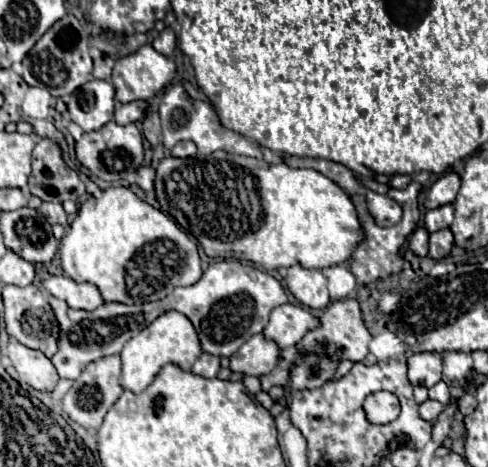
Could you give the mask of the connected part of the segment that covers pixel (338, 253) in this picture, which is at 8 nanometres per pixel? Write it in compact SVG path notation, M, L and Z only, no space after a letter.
M216 150L210 156L204 156L202 160L198 158L174 158L168 156L164 158L158 168L156 168L158 180L156 180L156 198L160 202L160 210L170 214L186 232L190 232L202 246L204 252L210 258L238 258L238 260L248 260L254 262L256 266L262 266L264 270L276 270L280 266L288 268L292 264L302 264L306 268L330 268L334 264L346 262L352 258L352 252L356 252L356 248L362 244L364 240L364 228L358 222L356 216L356 208L352 204L350 194L346 194L334 180L328 180L324 174L310 170L310 168L288 168L286 164L268 164L266 160L256 160L256 158L248 158L248 156L240 156L240 154L228 154L224 150Z

